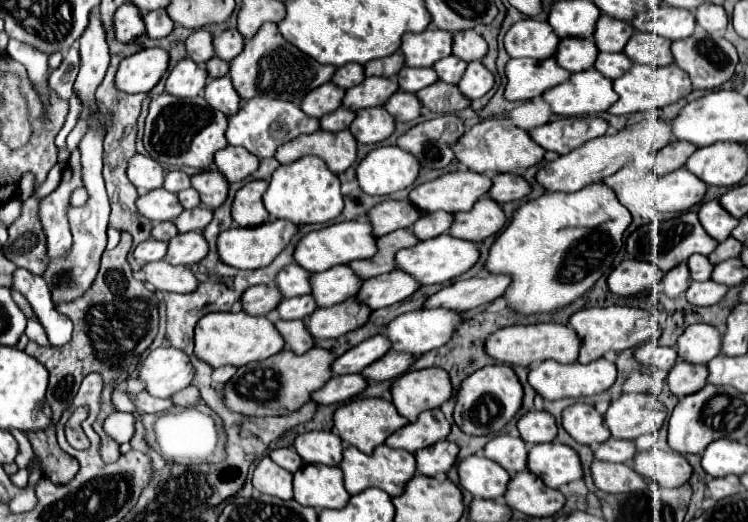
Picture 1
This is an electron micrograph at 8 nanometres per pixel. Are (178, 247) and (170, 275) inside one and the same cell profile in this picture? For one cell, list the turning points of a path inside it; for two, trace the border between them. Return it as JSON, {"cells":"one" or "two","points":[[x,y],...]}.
{"cells":"two","points":[[165,259],[167,262],[170,262],[174,265],[191,266]]}

